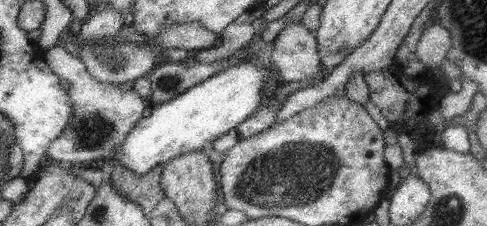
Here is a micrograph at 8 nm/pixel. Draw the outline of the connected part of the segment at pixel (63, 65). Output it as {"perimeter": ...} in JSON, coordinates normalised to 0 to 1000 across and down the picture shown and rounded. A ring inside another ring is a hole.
{"perimeter":[[[103,208],[90,230],[90,279],[119,341],[138,358],[144,389],[138,398],[146,447],[146,518],[138,562],[97,646],[94,708],[119,726],[142,730],[158,721],[177,735],[185,712],[224,686],[259,606],[273,558],[292,527],[298,491],[294,434],[269,398],[244,398],[240,367],[207,367],[195,358],[179,319],[162,257],[142,239],[129,208]]]}

